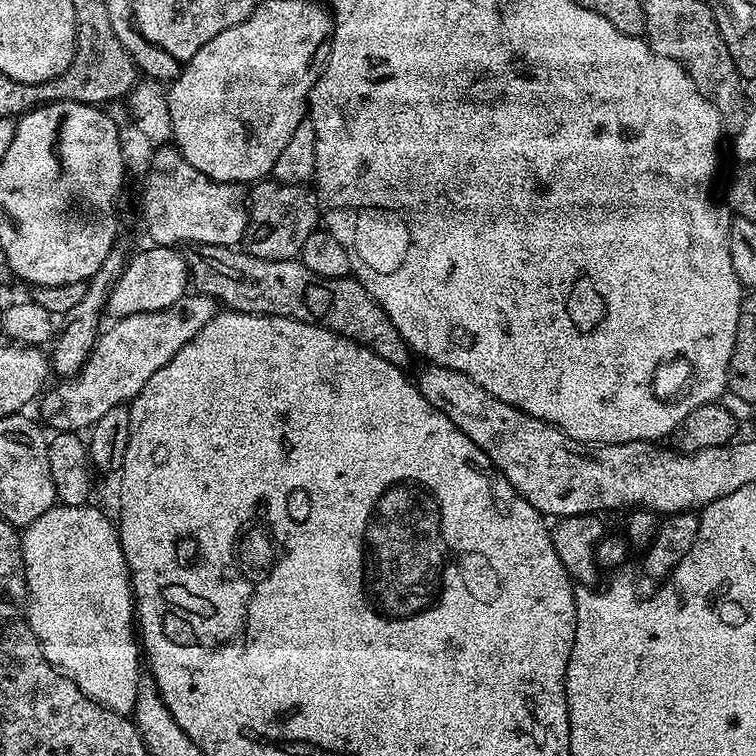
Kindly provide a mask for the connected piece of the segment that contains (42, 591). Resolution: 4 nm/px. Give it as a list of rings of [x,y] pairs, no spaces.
[[[57,503],[42,518],[23,529],[24,565],[28,583],[26,623],[32,627],[45,658],[89,696],[95,704],[119,716],[128,716],[136,707],[136,691],[142,679],[142,654],[134,631],[134,593],[128,563],[120,545],[117,525],[91,503],[66,506]]]

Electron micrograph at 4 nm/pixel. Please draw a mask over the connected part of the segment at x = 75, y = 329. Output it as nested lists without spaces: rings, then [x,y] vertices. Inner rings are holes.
[[[123,246],[112,248],[110,254],[106,254],[106,262],[102,262],[102,266],[98,266],[92,279],[87,281],[82,294],[82,302],[78,302],[78,306],[74,306],[74,310],[68,312],[50,348],[50,368],[55,375],[57,372],[57,377],[75,377],[76,373],[80,371],[80,367],[88,361],[88,355],[94,350],[96,340],[102,331],[100,319],[105,319],[108,295],[114,290],[118,278],[122,278],[124,267],[127,266],[129,259],[130,252],[127,252]]]

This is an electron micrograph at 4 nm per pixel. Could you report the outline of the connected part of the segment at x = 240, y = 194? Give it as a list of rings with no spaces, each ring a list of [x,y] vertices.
[[[160,146],[155,152],[152,173],[144,184],[144,224],[148,227],[149,238],[152,239],[149,241],[156,246],[239,245],[245,239],[248,226],[249,193],[239,184],[214,182],[206,178],[206,174],[195,172],[175,147]]]

